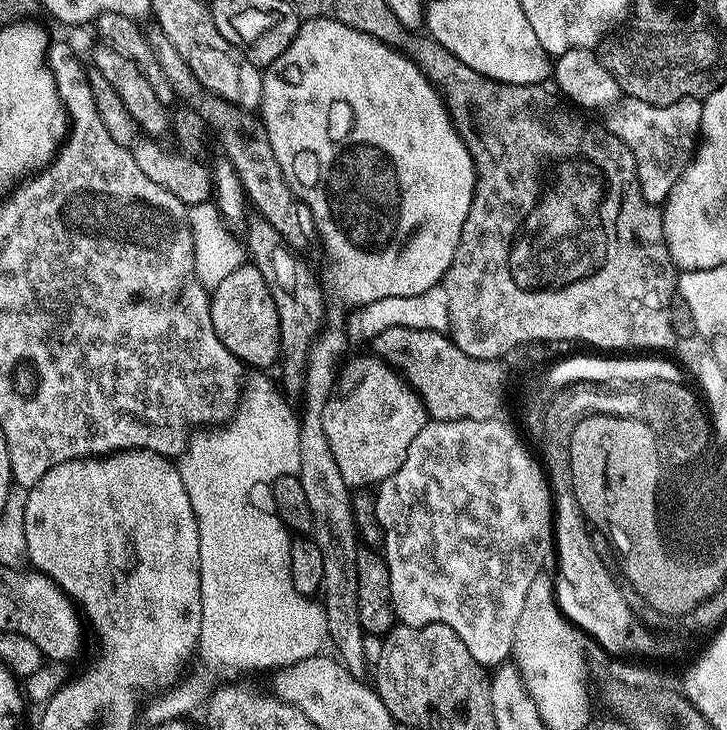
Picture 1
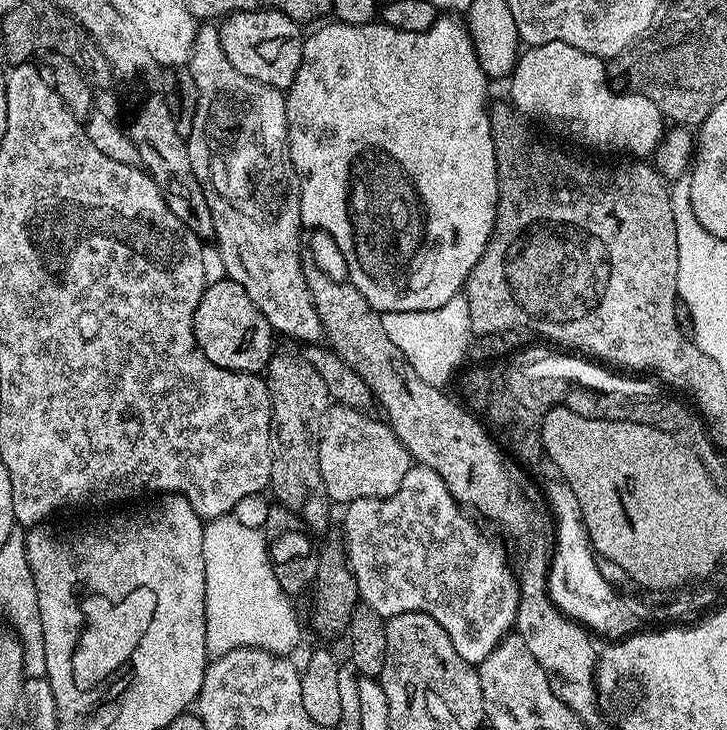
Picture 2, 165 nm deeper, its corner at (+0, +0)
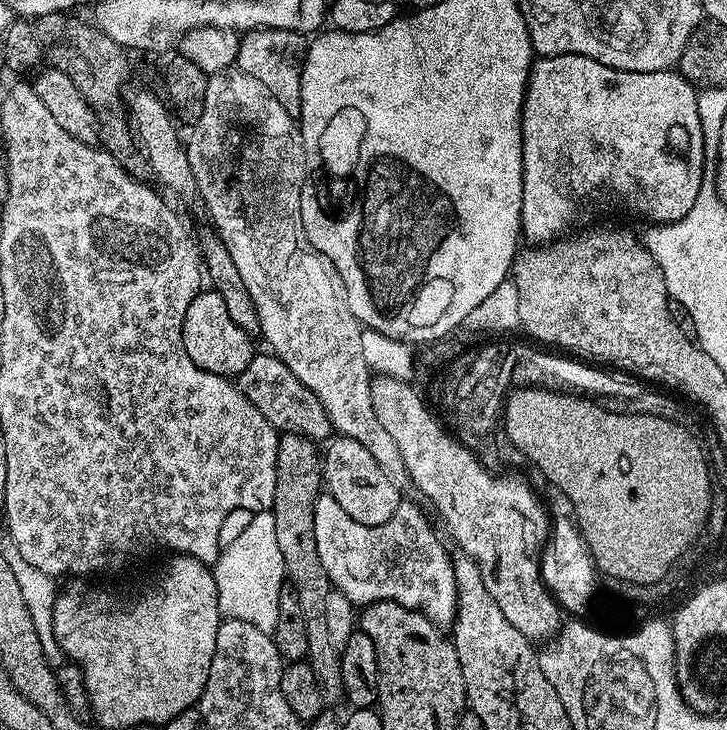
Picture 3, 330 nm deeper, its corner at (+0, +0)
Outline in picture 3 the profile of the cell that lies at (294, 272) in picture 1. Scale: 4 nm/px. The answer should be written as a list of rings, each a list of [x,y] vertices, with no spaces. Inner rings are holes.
[[[299,432],[280,436],[276,459],[276,485],[270,515],[274,522],[274,534],[278,550],[282,550],[284,571],[291,587],[298,594],[298,606],[306,621],[306,646],[308,663],[314,670],[321,689],[325,693],[342,689],[340,656],[326,631],[326,594],[334,591],[328,579],[328,571],[322,566],[318,554],[318,542],[314,538],[314,506],[322,494],[322,452],[312,440]]]

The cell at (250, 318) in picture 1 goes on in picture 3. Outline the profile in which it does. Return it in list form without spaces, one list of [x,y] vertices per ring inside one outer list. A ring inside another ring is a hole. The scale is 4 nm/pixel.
[[[201,290],[190,302],[190,310],[186,310],[186,318],[182,326],[182,342],[186,346],[186,354],[201,368],[210,374],[218,374],[236,378],[249,366],[254,355],[253,337],[234,318],[230,318],[226,310],[226,302],[217,292]]]

